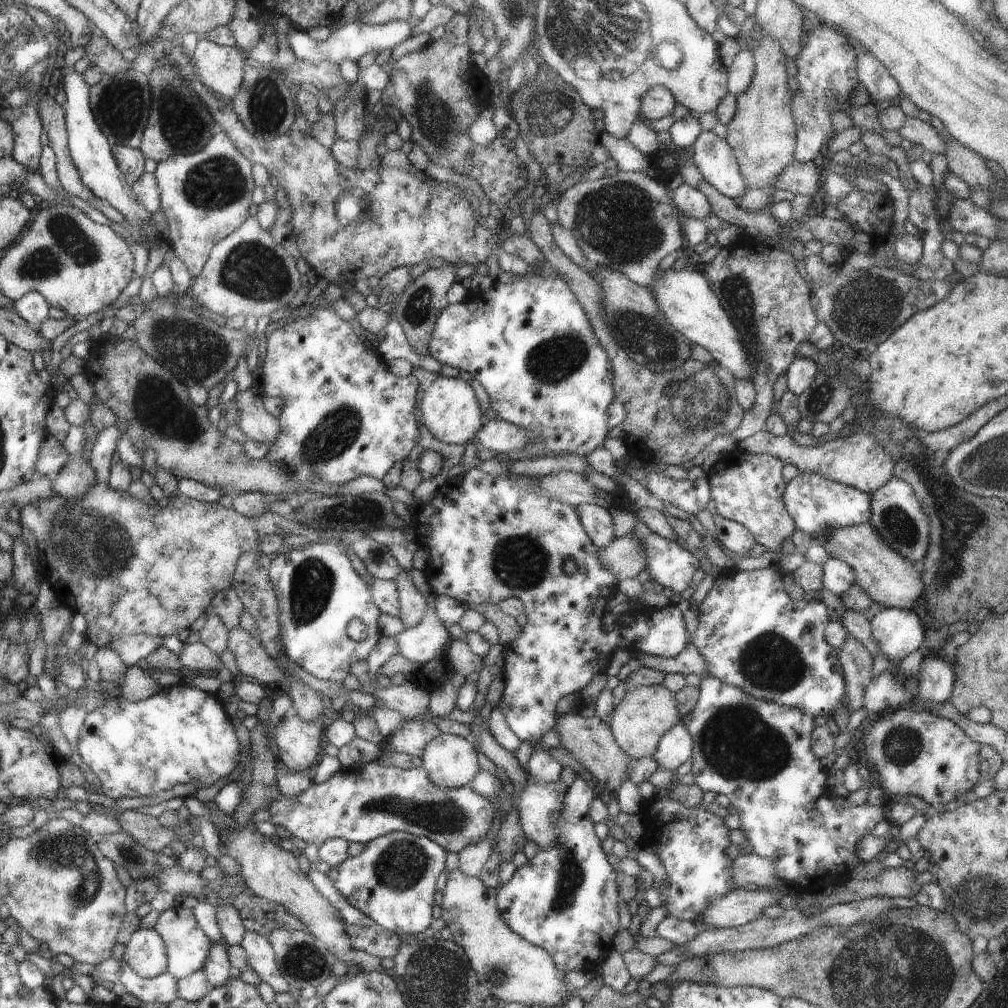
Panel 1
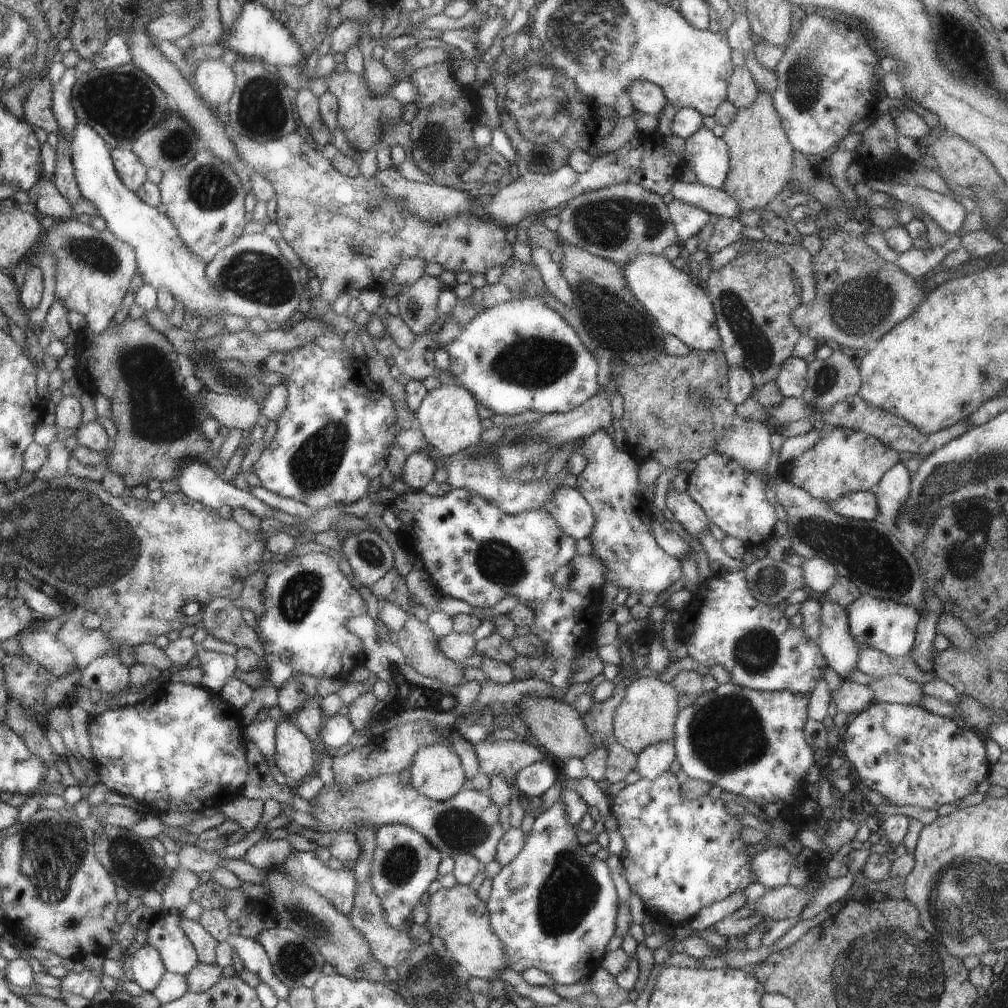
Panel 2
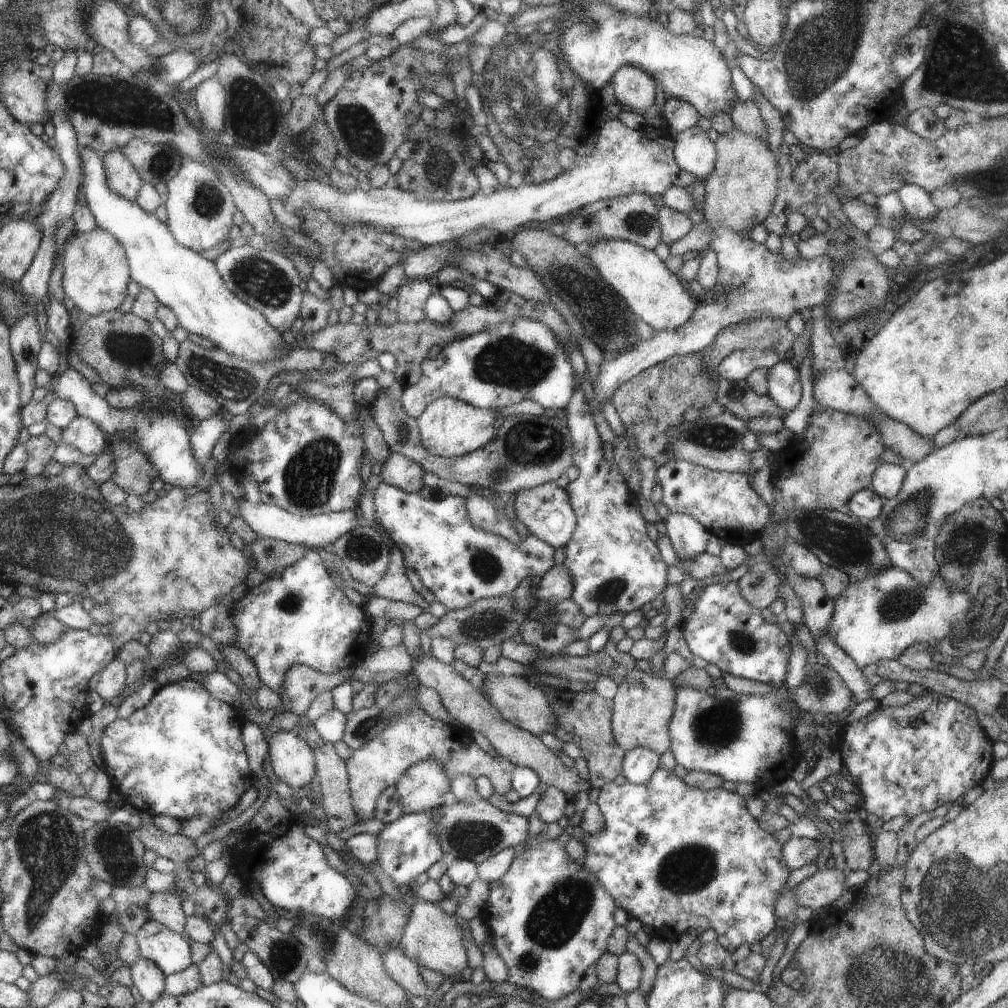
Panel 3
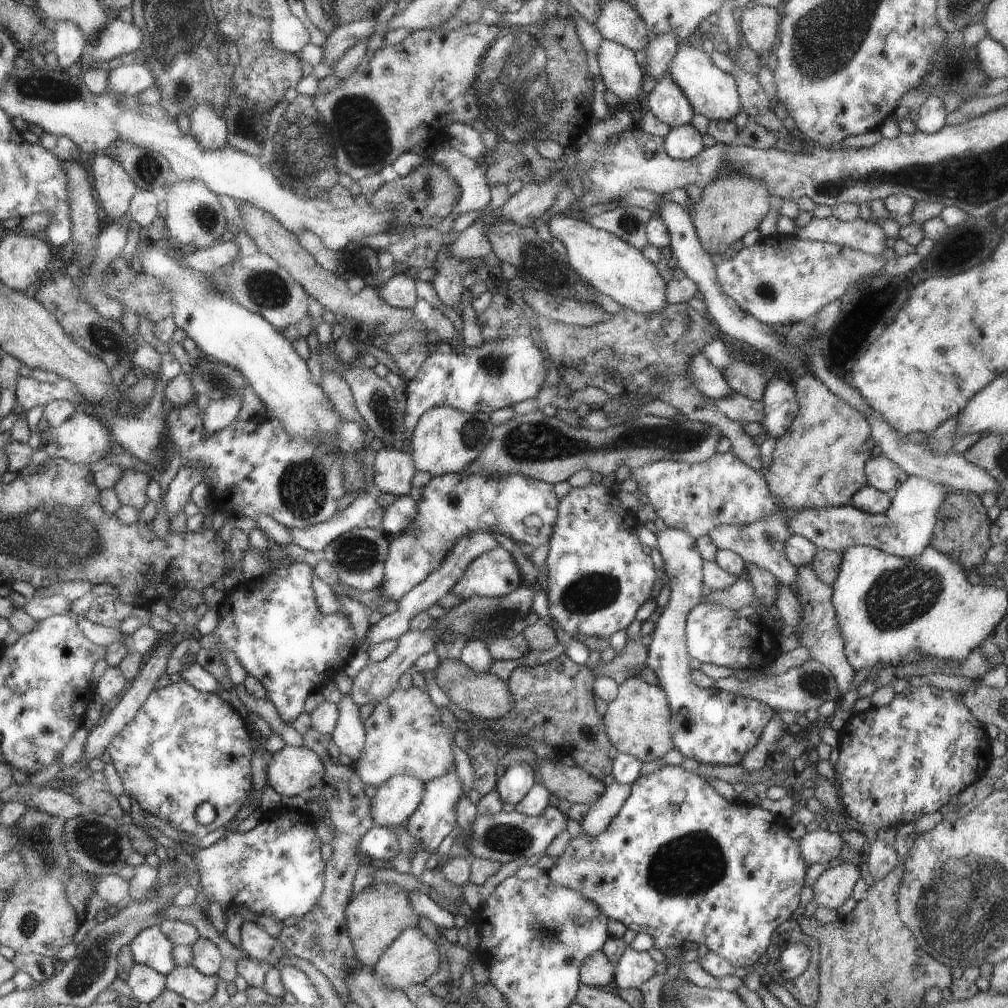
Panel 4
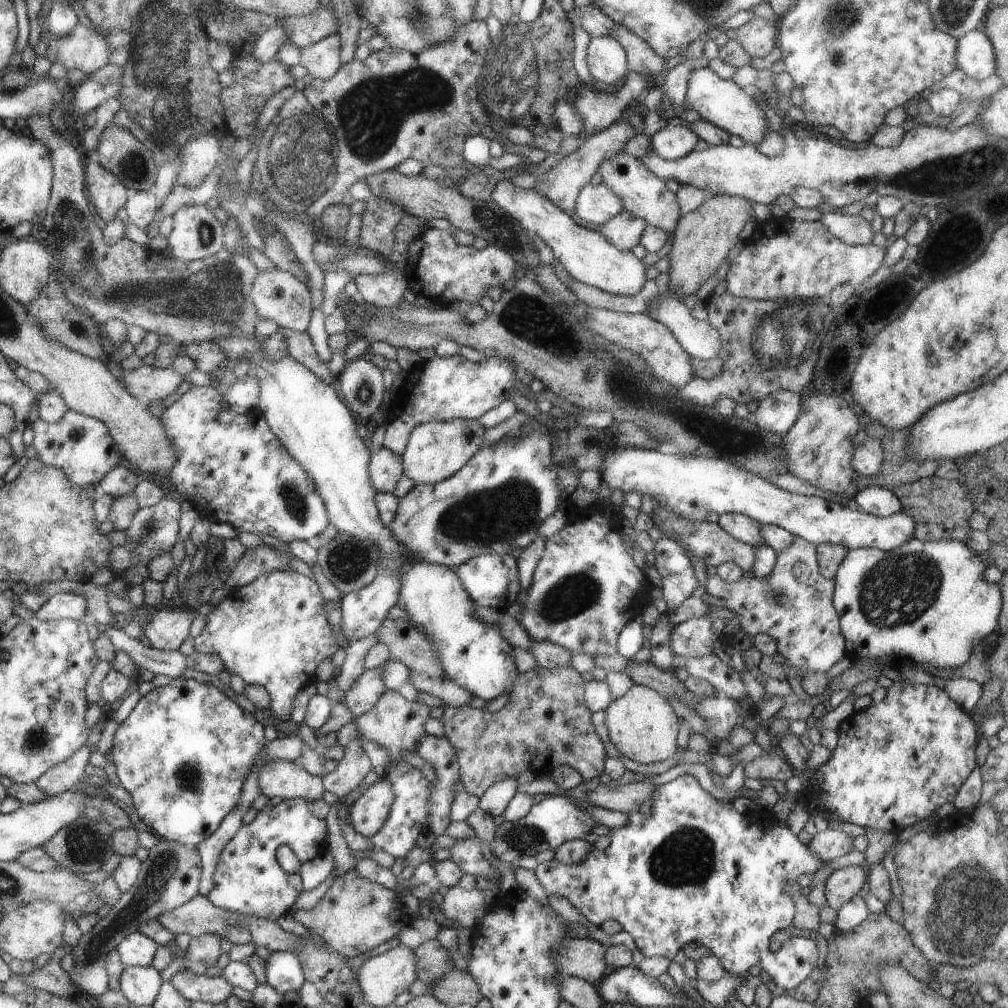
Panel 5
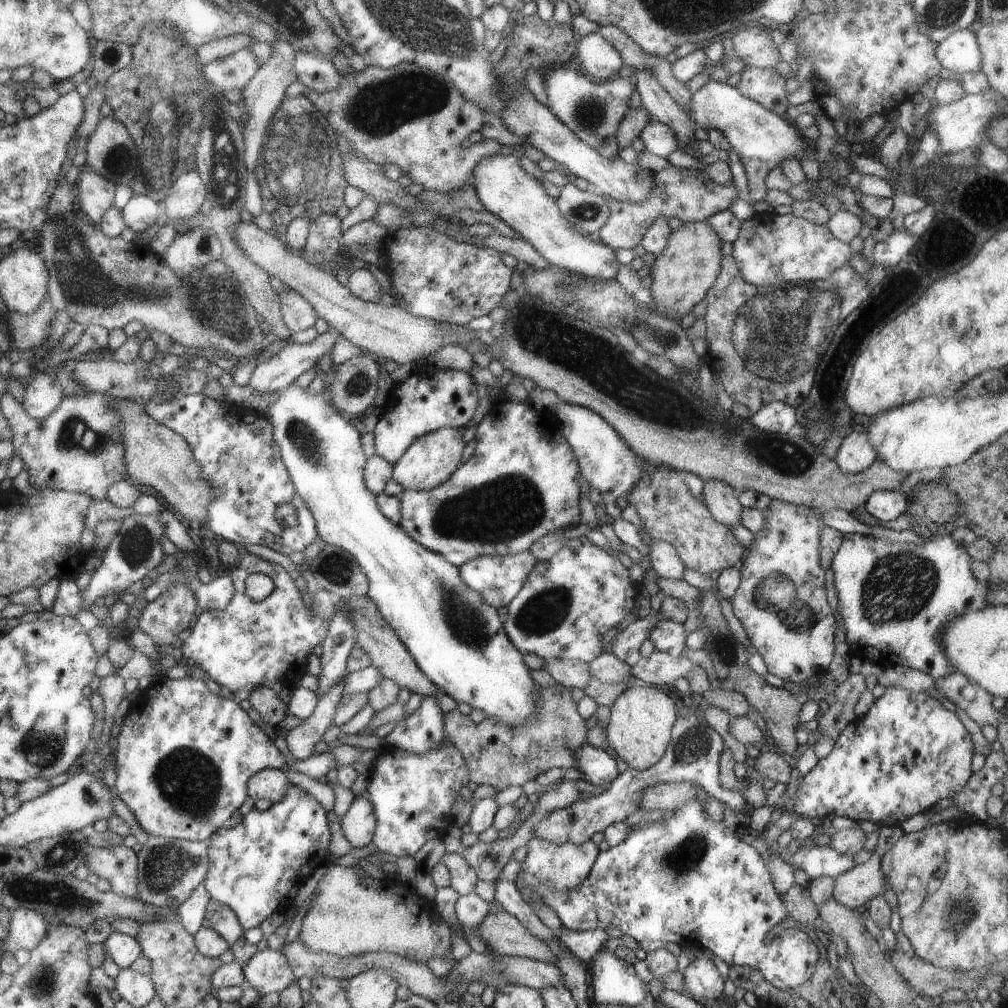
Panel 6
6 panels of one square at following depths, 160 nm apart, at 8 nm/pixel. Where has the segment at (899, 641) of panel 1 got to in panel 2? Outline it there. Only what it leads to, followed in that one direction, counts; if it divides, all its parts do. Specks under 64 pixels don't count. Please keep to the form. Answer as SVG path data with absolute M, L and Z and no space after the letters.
M861 594L851 605L847 606L846 612L850 634L859 648L874 649L892 658L911 654L917 624L921 617L916 605Z

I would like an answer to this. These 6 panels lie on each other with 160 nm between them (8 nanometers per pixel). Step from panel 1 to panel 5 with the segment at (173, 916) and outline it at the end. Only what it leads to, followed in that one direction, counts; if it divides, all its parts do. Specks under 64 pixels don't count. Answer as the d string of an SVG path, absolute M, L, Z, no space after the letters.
M136 931L122 939L114 950L119 954L119 959L126 967L134 966L151 966L152 958L159 944L151 938L144 936Z

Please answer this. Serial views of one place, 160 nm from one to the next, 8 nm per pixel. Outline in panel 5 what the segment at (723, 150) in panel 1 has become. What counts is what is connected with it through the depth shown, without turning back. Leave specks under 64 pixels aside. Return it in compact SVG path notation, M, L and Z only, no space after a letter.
M672 122L653 136L651 146L658 156L675 161L693 151L698 135L686 124Z

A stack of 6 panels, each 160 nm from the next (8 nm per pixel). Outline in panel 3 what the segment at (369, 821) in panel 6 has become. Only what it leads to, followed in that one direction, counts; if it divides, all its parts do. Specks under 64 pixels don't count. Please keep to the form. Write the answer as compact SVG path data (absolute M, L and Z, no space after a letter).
M426 759L414 763L398 779L395 796L398 796L404 815L423 813L440 807L443 803L444 794L451 790L451 782L443 773L442 765L434 759Z

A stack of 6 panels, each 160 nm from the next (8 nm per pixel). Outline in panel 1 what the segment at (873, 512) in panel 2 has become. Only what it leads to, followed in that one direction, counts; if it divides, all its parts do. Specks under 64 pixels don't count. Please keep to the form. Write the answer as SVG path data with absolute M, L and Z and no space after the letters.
M802 472L790 480L785 487L784 506L792 516L796 529L811 535L810 540L824 540L830 530L844 526L860 526L869 523L871 514L871 496L856 488L824 478L816 472Z

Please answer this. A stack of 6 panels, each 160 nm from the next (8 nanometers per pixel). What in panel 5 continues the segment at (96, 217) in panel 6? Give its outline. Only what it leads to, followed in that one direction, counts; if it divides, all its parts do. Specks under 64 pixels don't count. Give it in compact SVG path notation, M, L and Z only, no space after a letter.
M93 157L87 166L87 195L102 222L111 221L128 200L127 186Z

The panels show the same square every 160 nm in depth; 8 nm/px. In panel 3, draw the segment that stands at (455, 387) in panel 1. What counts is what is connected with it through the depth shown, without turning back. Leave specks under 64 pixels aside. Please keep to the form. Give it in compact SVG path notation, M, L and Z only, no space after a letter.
M440 397L431 402L417 418L422 446L439 457L461 457L488 444L496 434L494 427L500 413L494 409L481 409L452 397Z

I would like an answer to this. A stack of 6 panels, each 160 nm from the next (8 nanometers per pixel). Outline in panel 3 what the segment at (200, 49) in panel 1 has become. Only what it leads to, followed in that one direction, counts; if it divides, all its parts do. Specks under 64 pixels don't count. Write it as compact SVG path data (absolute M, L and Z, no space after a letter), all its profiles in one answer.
M211 77L197 86L194 103L199 114L201 126L210 133L224 130L224 111L227 100L225 90L218 78Z

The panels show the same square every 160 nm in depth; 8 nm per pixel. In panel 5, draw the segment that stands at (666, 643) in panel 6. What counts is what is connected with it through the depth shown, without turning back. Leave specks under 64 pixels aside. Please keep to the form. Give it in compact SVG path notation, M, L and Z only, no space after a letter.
M696 617L677 624L669 636L670 648L681 657L701 657L712 652L714 634L708 618Z

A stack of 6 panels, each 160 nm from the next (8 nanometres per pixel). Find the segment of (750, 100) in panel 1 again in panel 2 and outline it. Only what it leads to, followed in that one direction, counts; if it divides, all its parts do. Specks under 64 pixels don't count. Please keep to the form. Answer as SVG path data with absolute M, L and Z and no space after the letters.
M759 92L758 98L749 107L738 109L721 139L729 146L729 169L728 176L724 179L720 189L736 200L742 212L747 210L748 212L750 210L761 211L780 194L788 181L794 179L794 165L792 163L794 149L782 128L780 117L774 108L770 94Z

